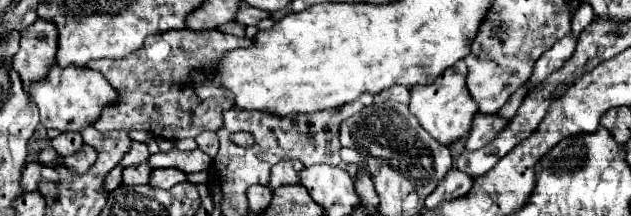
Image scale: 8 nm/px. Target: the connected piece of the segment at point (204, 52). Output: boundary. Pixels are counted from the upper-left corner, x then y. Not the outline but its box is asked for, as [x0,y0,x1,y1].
[90,29,254,141]

